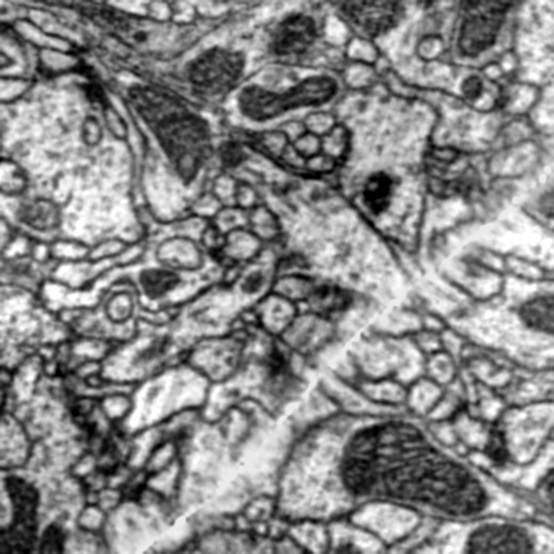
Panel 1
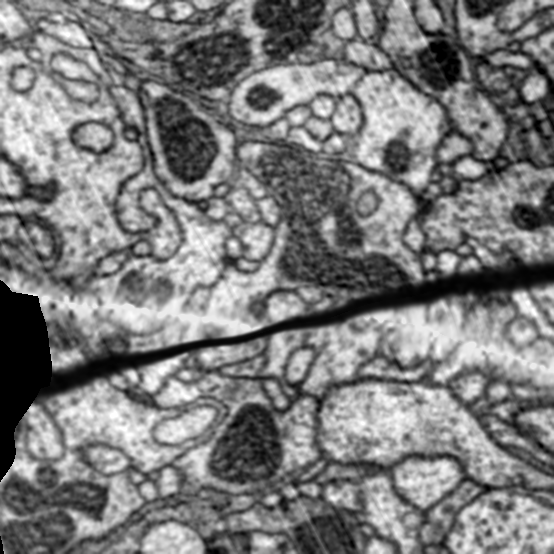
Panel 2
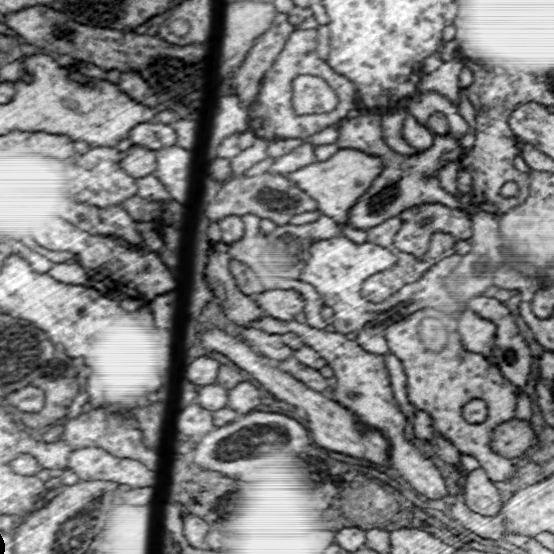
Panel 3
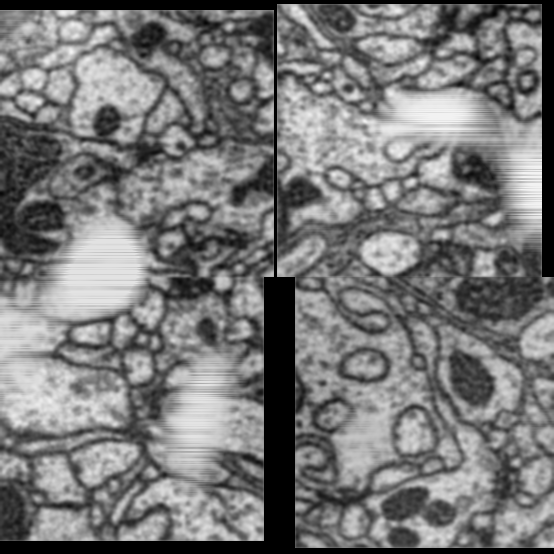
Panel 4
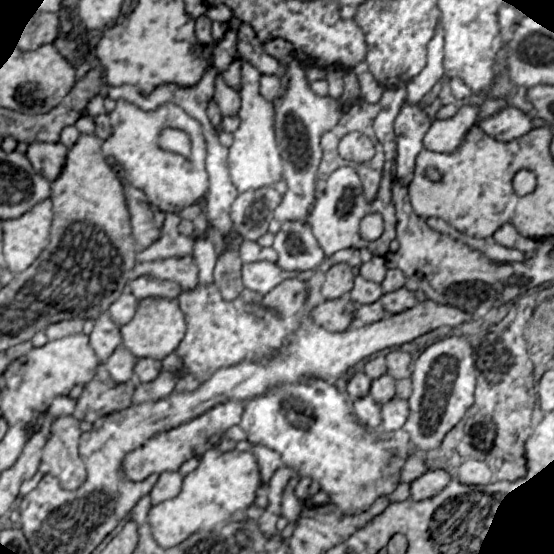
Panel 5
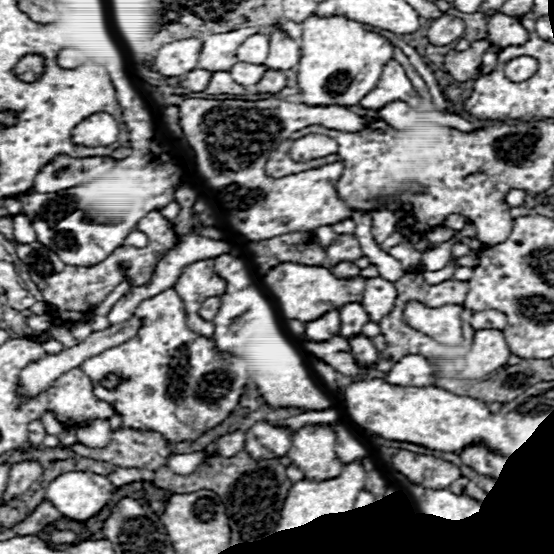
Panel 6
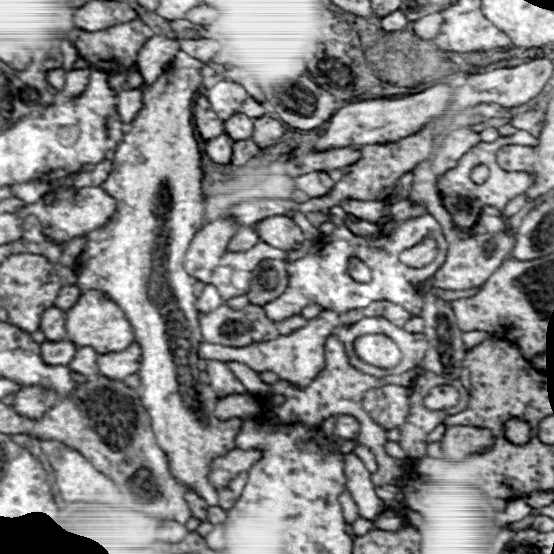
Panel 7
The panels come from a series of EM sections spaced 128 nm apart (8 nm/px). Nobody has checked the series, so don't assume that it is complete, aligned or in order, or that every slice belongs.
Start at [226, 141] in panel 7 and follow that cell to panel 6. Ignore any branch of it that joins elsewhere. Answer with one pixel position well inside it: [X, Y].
[273, 82]

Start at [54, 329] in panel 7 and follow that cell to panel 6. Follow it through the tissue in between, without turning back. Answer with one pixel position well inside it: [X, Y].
[379, 299]

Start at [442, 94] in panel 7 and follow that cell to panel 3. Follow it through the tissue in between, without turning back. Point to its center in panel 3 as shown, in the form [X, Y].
[334, 428]

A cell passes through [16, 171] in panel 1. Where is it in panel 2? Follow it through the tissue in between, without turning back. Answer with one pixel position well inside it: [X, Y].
[10, 182]

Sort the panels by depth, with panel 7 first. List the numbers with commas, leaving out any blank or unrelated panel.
7, 3, 5, 1, 2, 4, 6

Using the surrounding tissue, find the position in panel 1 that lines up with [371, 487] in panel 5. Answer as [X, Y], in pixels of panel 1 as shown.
[398, 110]

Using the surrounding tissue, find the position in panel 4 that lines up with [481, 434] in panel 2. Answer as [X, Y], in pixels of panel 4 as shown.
[157, 427]

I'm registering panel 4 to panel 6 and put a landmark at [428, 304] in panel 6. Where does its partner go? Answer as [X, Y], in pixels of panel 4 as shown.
[195, 304]

